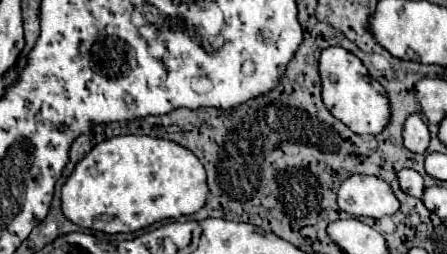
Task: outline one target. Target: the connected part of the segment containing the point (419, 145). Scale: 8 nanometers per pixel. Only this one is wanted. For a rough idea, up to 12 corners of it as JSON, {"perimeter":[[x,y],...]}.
{"perimeter":[[419,113],[409,115],[403,129],[405,147],[425,153],[429,129]]}

